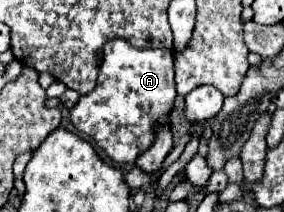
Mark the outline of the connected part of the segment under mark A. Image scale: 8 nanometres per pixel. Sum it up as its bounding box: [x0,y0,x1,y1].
[69,38,175,164]

